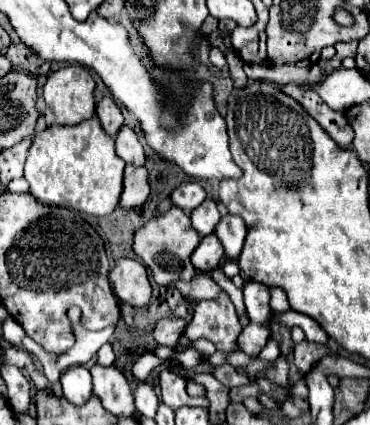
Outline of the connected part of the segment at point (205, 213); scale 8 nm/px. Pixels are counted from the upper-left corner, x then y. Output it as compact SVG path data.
M206 199L200 207L192 211L192 225L202 237L214 233L214 227L218 225L218 221L220 221L220 211L216 207L216 201L212 199Z

